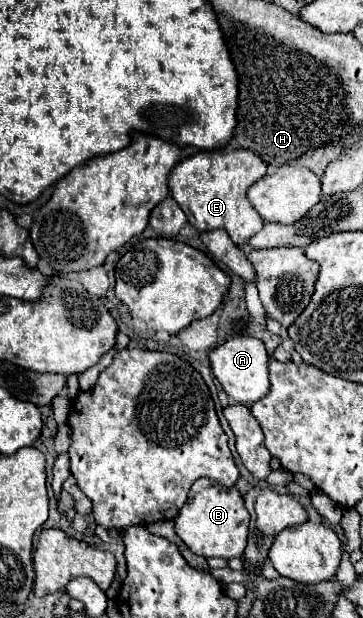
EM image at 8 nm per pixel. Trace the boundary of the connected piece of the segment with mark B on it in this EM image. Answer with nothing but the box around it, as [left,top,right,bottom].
[174,478,248,558]

